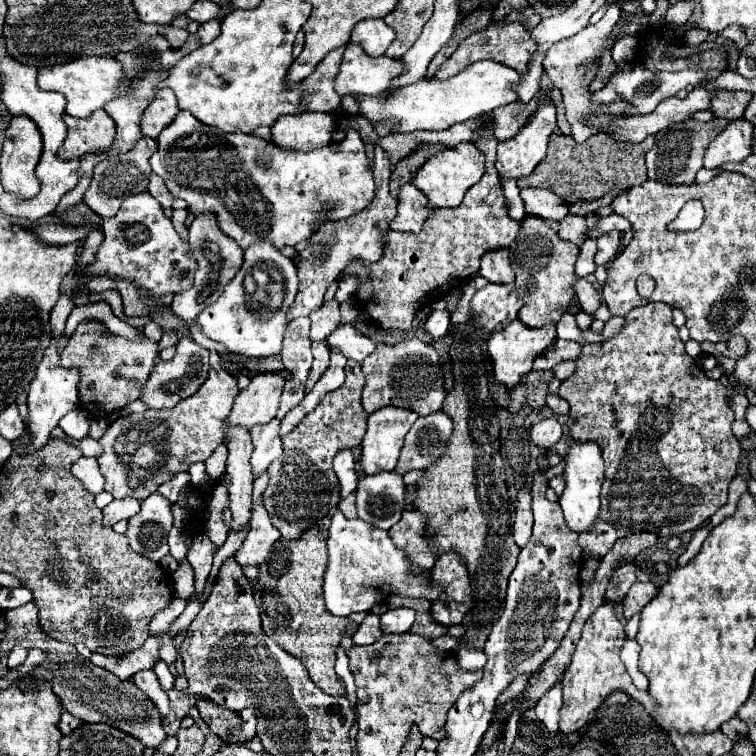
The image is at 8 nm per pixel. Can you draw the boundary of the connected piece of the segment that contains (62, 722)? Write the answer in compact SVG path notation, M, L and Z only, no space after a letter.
M62 711L62 713L60 713L60 719L58 719L58 729L60 729L60 733L62 733L62 735L72 733L78 725L82 725L82 721L80 721L80 719L72 717L72 715L70 715L70 713L66 713L66 711Z

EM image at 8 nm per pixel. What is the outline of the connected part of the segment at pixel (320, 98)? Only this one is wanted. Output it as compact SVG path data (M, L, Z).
M338 47L330 51L322 63L314 69L310 77L306 77L306 97L302 99L302 111L322 111L334 113L340 105L340 97L334 91L334 77L338 75L338 65L342 63L342 49Z

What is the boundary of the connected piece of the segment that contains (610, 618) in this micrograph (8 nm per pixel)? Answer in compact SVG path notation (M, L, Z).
M606 601L590 615L590 619L586 621L586 625L582 629L582 637L576 645L576 651L572 655L572 663L568 665L568 669L562 677L564 703L560 709L560 733L564 733L564 735L580 731L590 721L590 715L600 707L600 703L614 691L628 693L632 699L636 699L638 703L642 703L646 707L650 717L654 717L654 699L650 697L650 693L638 691L634 687L630 675L626 673L624 663L620 661L620 649L624 645L626 635L624 635L622 623L618 621L618 617L614 613L614 607L616 607L614 603Z

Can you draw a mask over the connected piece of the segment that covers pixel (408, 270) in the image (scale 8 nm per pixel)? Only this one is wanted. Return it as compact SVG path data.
M486 129L484 137L476 143L476 147L486 155L486 171L482 175L482 181L466 191L460 207L434 209L420 235L390 231L382 261L372 265L350 263L344 269L344 273L356 273L360 281L360 289L354 297L356 307L366 311L382 329L408 331L418 309L446 295L470 275L478 273L480 257L486 251L508 247L516 239L520 221L508 217L506 197L502 193L500 177L494 167L496 145L498 141L494 139L494 133Z

